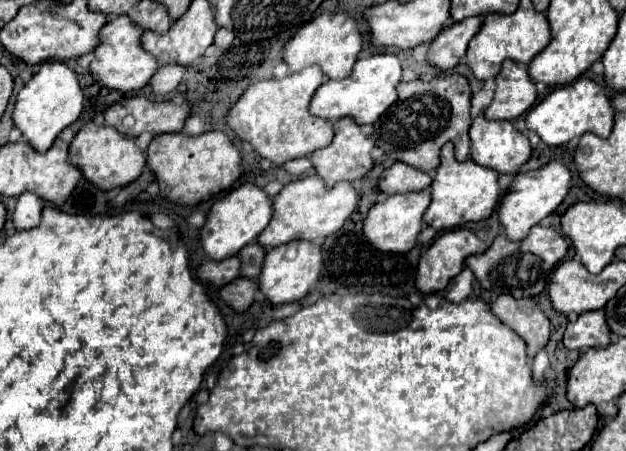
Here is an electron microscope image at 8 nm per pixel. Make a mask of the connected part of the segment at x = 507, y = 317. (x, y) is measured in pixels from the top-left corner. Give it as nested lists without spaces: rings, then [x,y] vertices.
[[[502,294],[492,302],[490,310],[526,342],[528,358],[534,358],[546,346],[550,322],[532,298],[516,300],[510,294]]]

